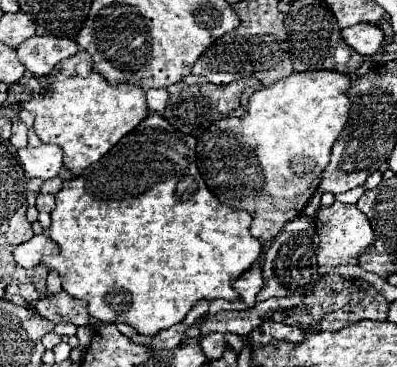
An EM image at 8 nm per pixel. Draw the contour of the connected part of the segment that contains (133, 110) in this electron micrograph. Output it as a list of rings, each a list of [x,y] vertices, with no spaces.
[[[85,49],[55,65],[47,81],[49,85],[41,97],[23,101],[19,109],[35,113],[35,133],[43,143],[55,143],[63,149],[65,167],[73,175],[81,175],[85,167],[99,161],[123,135],[133,131],[149,115],[145,91],[135,83],[109,83],[93,67],[91,55]]]

